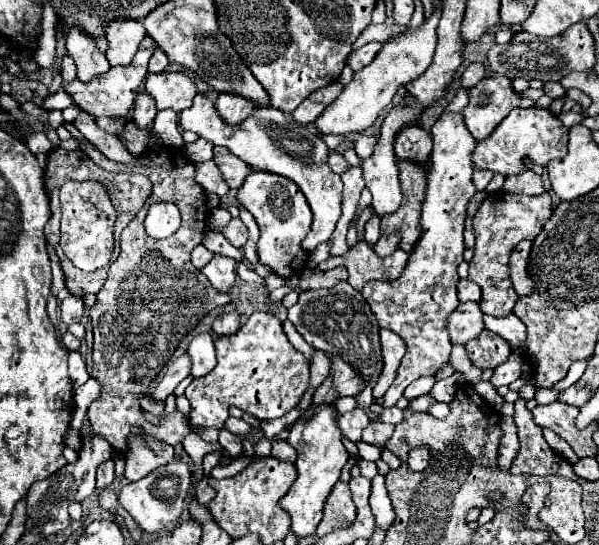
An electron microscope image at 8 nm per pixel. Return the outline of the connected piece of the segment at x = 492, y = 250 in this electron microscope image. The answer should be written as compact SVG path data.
M496 191L496 193L490 193L478 207L474 221L472 221L474 235L476 235L476 247L474 247L474 257L470 261L468 279L480 285L482 289L480 309L486 315L506 317L512 313L518 301L518 295L512 287L512 279L508 271L512 249L524 239L534 241L538 233L542 231L544 223L552 217L552 211L554 211L552 197L548 193L540 197L528 197L528 195L512 195L506 191Z

